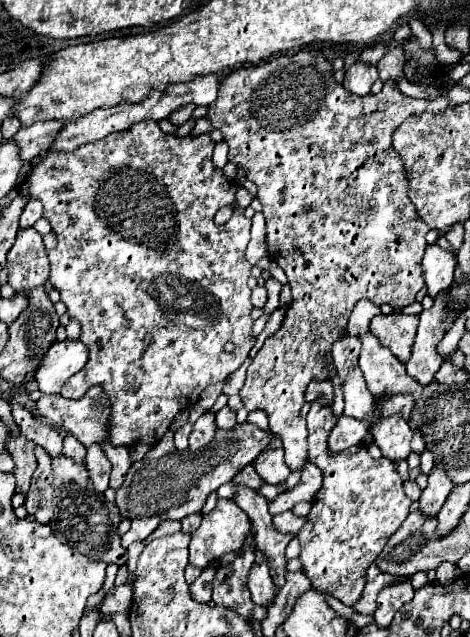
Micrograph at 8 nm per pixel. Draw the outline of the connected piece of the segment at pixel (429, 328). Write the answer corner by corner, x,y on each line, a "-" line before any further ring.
443,291
435,297
435,305
431,309
421,311
419,331
415,337
411,359
405,363
407,375
411,375
417,383
427,387
435,373
439,371
443,359
437,353
437,343
443,339
445,331
453,323
453,311
447,307
449,291

